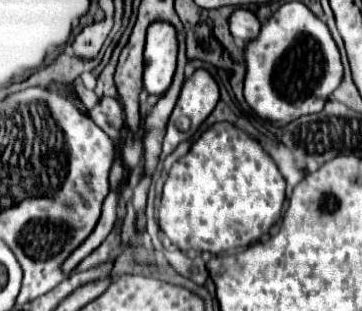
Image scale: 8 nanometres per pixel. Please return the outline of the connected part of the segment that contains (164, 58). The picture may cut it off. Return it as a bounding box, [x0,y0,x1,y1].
[143,22,177,96]

